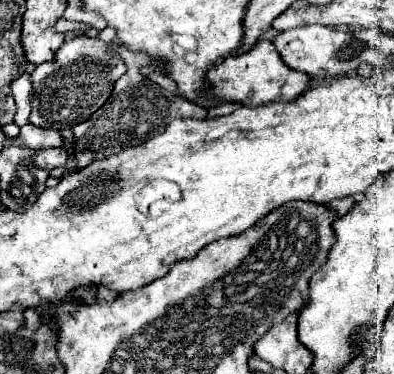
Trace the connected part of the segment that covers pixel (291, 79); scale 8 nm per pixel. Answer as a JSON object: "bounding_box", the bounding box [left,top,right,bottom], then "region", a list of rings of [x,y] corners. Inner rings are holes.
{"bounding_box":[202,40,308,108],"region":[[[258,40],[256,46],[240,56],[228,56],[216,68],[206,72],[208,84],[208,102],[202,106],[212,108],[218,102],[238,102],[244,106],[262,106],[268,102],[290,102],[296,100],[308,88],[308,76],[288,68],[282,58],[276,54],[270,40]]]}

